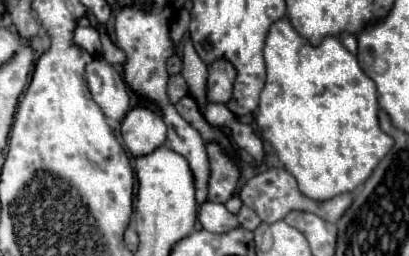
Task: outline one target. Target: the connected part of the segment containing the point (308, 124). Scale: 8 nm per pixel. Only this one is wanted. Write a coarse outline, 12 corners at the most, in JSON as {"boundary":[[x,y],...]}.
{"boundary":[[287,17],[257,125],[301,193],[367,181],[393,147],[375,83]]}

